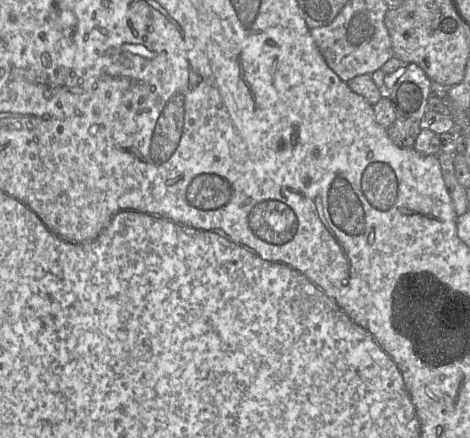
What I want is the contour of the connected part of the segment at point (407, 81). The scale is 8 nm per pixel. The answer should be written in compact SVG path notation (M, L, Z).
M415 63L406 64L390 94L398 118L421 121L427 112L431 80Z

